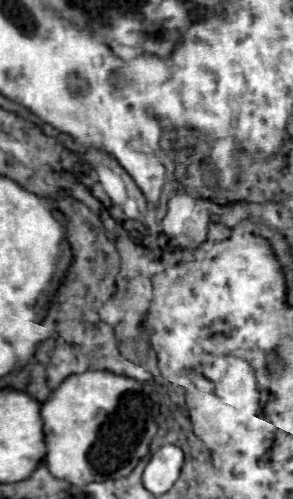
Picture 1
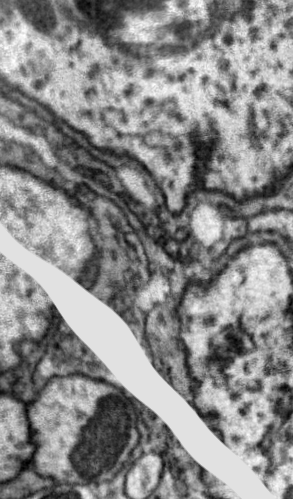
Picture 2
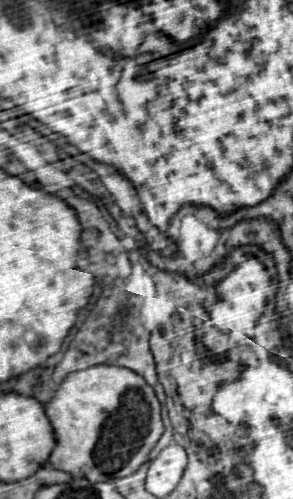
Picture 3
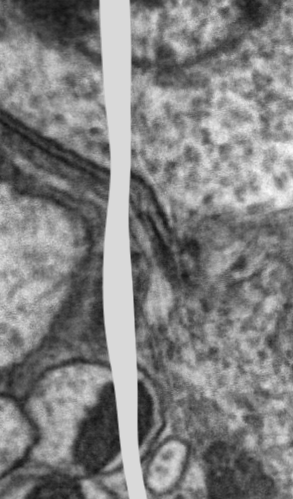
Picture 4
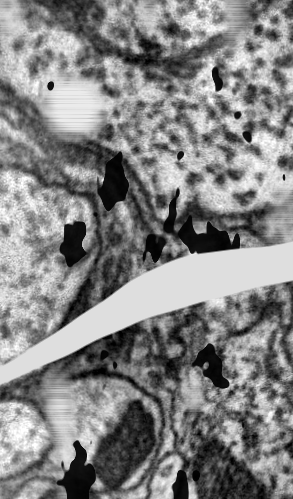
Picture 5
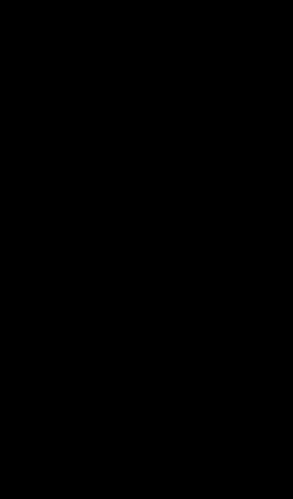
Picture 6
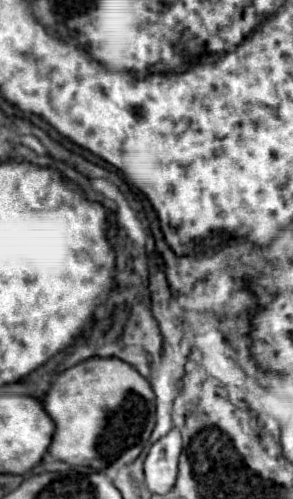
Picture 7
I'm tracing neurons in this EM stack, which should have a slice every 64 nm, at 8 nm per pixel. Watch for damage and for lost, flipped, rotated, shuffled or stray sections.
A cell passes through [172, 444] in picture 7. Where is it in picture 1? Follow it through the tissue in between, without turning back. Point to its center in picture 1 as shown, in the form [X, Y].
[165, 467]

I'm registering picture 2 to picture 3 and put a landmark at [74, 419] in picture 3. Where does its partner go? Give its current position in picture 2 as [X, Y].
[58, 422]

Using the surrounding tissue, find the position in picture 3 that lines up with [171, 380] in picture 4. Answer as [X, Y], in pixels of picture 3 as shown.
[172, 385]

